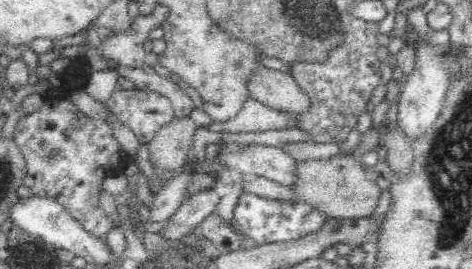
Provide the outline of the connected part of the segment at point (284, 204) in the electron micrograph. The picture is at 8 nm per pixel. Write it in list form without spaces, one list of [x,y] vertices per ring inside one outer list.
[[[243,191],[234,206],[233,219],[248,239],[259,246],[270,242],[294,241],[310,235],[310,233],[322,229],[322,223],[326,223],[329,217],[314,206],[298,202],[296,199],[292,201],[268,200]]]

